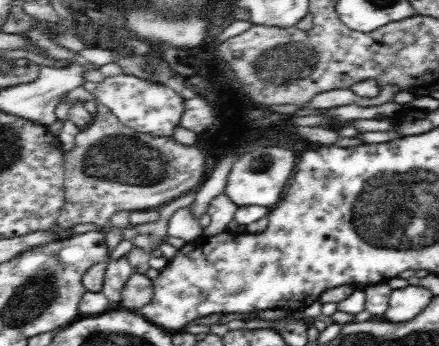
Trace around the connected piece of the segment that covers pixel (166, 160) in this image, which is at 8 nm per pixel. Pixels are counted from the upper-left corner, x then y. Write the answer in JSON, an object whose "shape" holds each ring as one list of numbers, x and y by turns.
{"shape":[[94,98,91,99,97,106,97,112,93,115,93,120,85,126,84,130,81,130,75,136,75,145,69,149,69,151,63,150,63,170,65,170,64,177,64,198,65,205,62,207,60,217,57,220,56,226,61,228,71,228,78,223,95,223,95,225,102,225,103,227,112,228,109,219,113,213,117,211,139,211,139,210,150,210,158,209,159,207,167,204,169,201,181,197,186,192,191,191,193,187,199,187,206,178,205,173,205,157,201,155,201,151,197,149,197,144,194,145,183,145,179,143,173,136,169,137,157,137,149,133,141,133,140,131,135,131,130,127,127,127,118,120,117,116,114,116,108,108,105,108,105,105,102,105,101,102]]}

